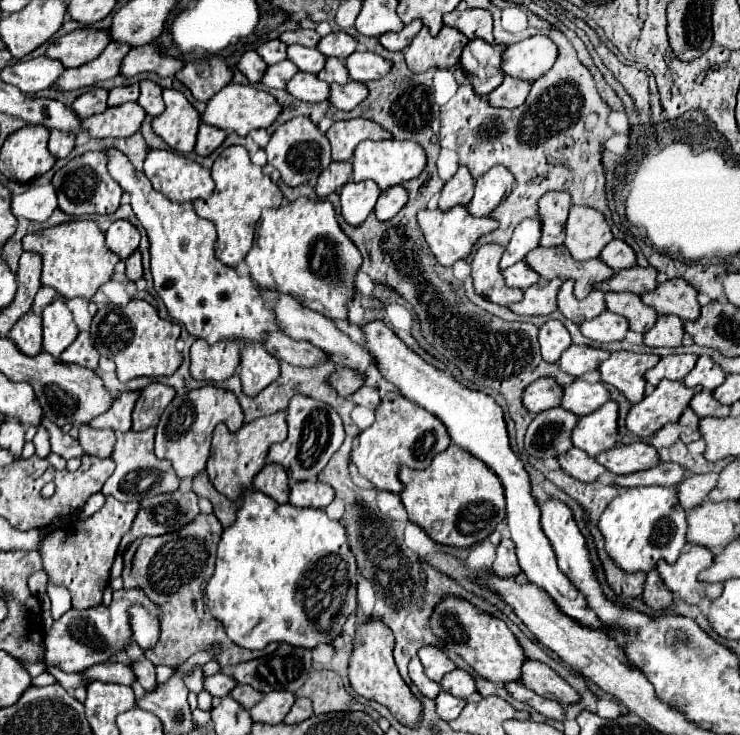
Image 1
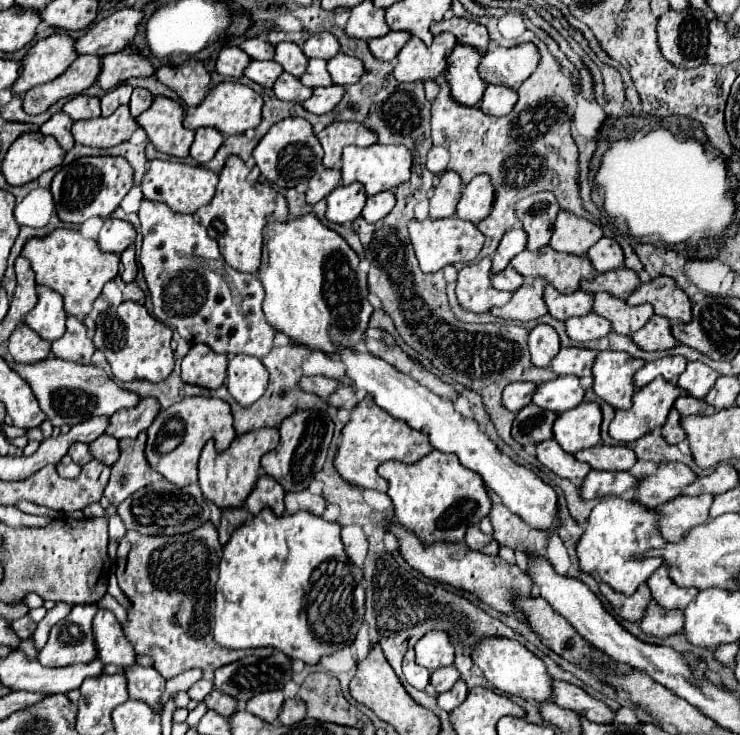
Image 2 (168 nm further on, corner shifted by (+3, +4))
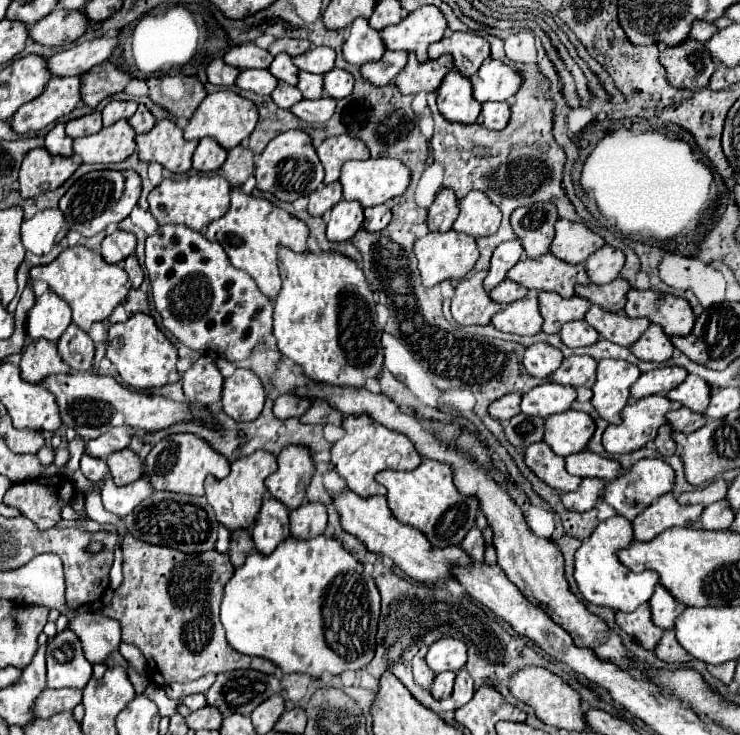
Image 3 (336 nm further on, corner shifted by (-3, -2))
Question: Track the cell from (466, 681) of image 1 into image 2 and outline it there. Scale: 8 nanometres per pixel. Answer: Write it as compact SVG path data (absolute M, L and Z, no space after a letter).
M446 666L446 668L440 668L440 670L430 674L430 684L434 686L434 690L438 694L446 692L456 680L460 680L460 674L458 674L458 670L454 666Z

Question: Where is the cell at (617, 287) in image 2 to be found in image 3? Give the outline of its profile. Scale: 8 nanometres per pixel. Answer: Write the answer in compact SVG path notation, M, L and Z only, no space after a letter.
M616 278L610 284L578 284L576 286L576 296L590 300L592 304L602 306L604 310L610 312L620 312L626 306L626 292L630 290L630 282L624 278Z

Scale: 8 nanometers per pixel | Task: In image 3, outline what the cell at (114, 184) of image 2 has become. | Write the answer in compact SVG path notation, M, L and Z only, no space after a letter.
M98 170L78 178L66 190L66 194L60 198L60 210L70 230L76 230L82 236L90 238L96 236L98 232L104 232L110 224L118 224L120 220L124 220L136 206L140 192L142 192L140 176L134 170L124 170L124 172Z

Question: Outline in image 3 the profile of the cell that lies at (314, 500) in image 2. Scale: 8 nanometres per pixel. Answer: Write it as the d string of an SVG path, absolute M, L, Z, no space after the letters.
M304 502L290 512L290 534L294 538L312 538L326 530L328 512L320 502Z

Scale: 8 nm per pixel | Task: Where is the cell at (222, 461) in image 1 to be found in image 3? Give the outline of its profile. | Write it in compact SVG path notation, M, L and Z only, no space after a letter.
M254 452L250 456L238 458L232 468L230 474L222 480L208 476L204 482L206 488L206 498L210 502L210 506L216 512L218 522L222 522L228 530L236 530L236 528L250 528L256 520L256 514L262 506L262 498L266 496L266 486L264 480L276 472L276 460L278 456L272 452Z

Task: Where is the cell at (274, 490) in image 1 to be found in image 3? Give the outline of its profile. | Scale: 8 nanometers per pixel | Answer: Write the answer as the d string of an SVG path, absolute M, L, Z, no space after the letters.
M272 496L264 498L258 518L252 526L256 548L264 554L270 554L284 538L290 536L288 528L288 508L284 504L278 504L278 500L272 500Z

